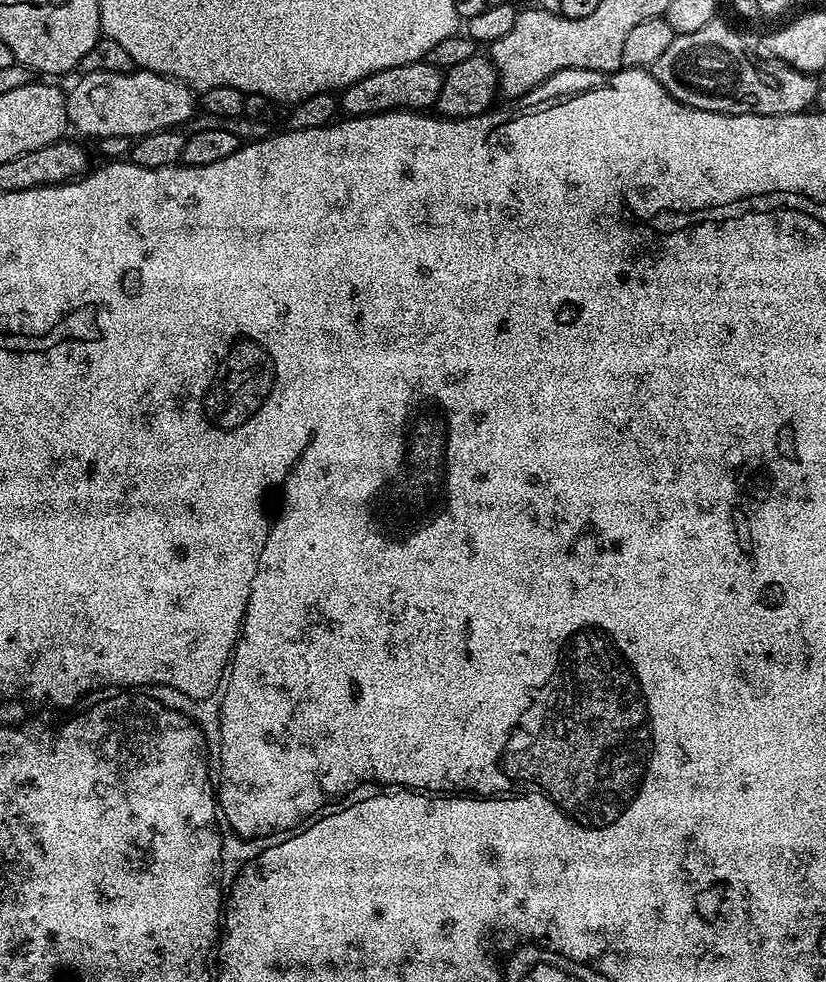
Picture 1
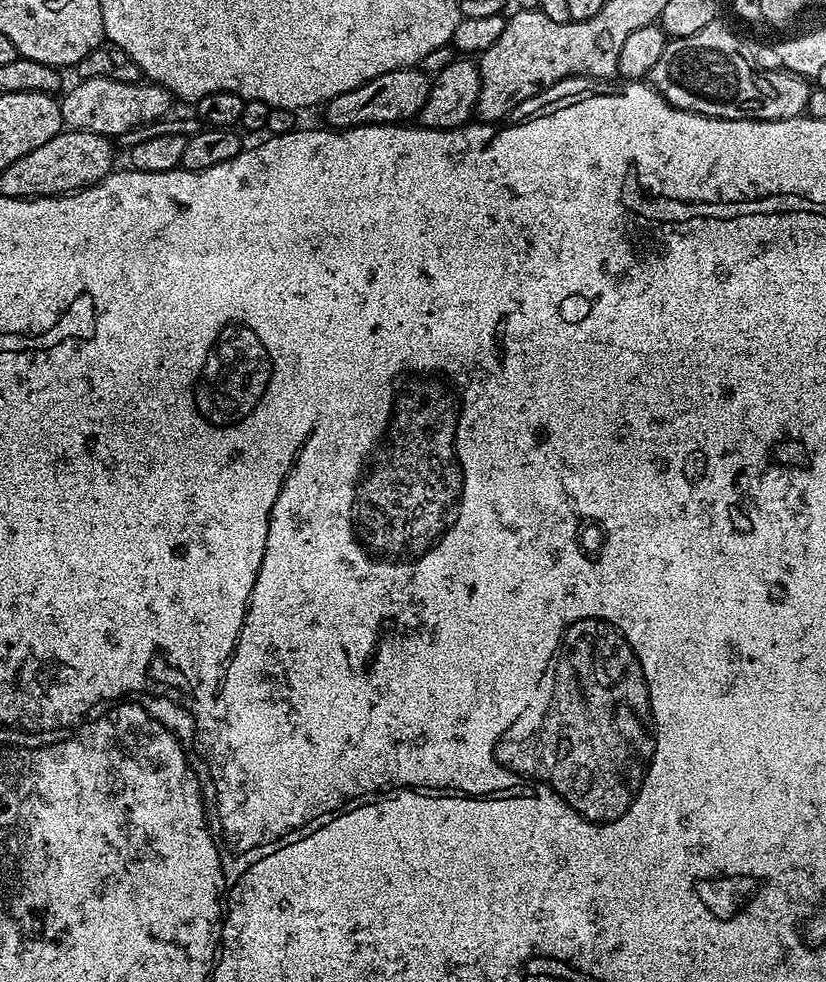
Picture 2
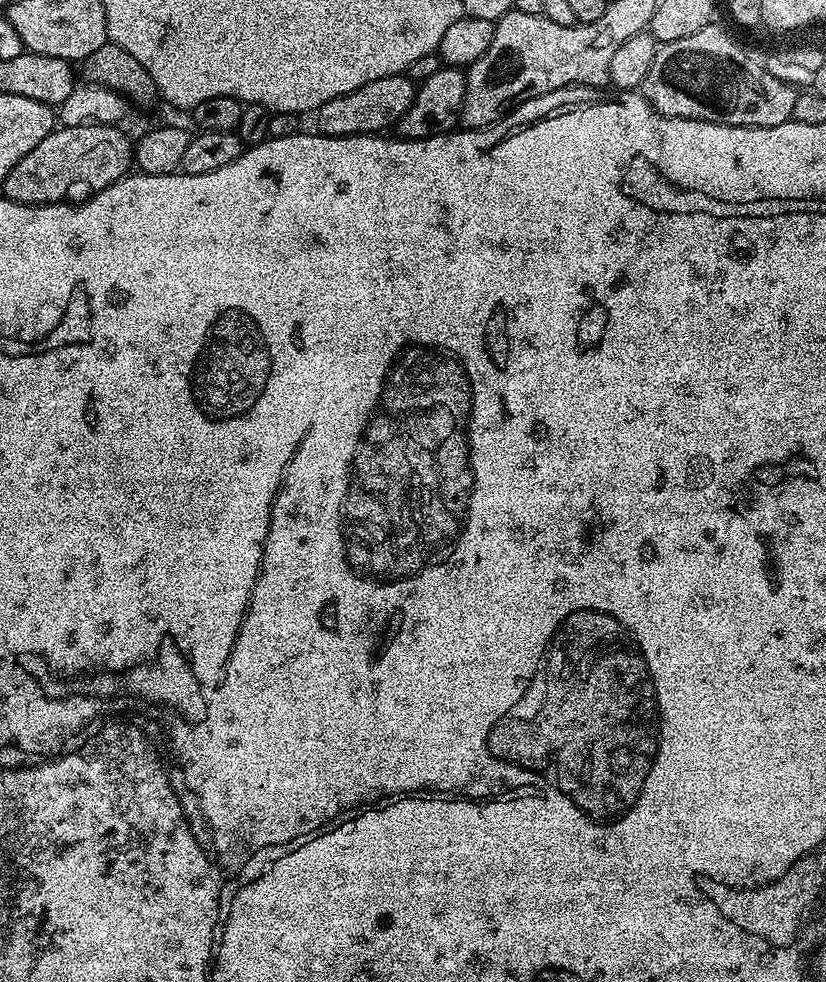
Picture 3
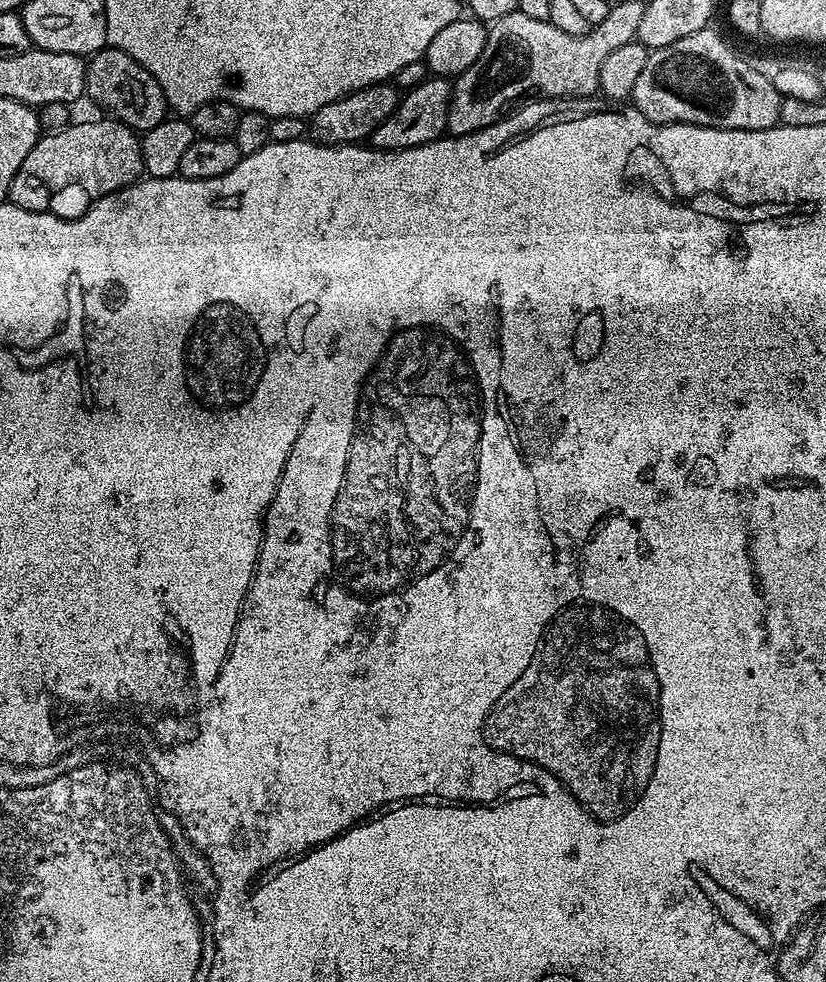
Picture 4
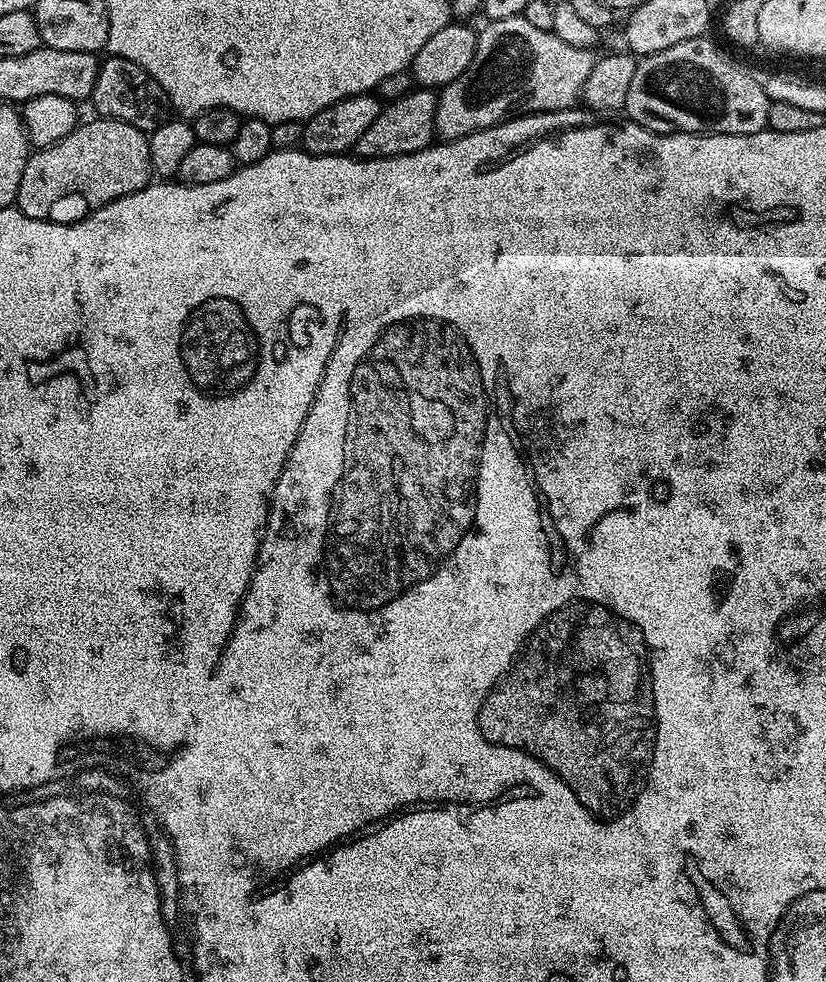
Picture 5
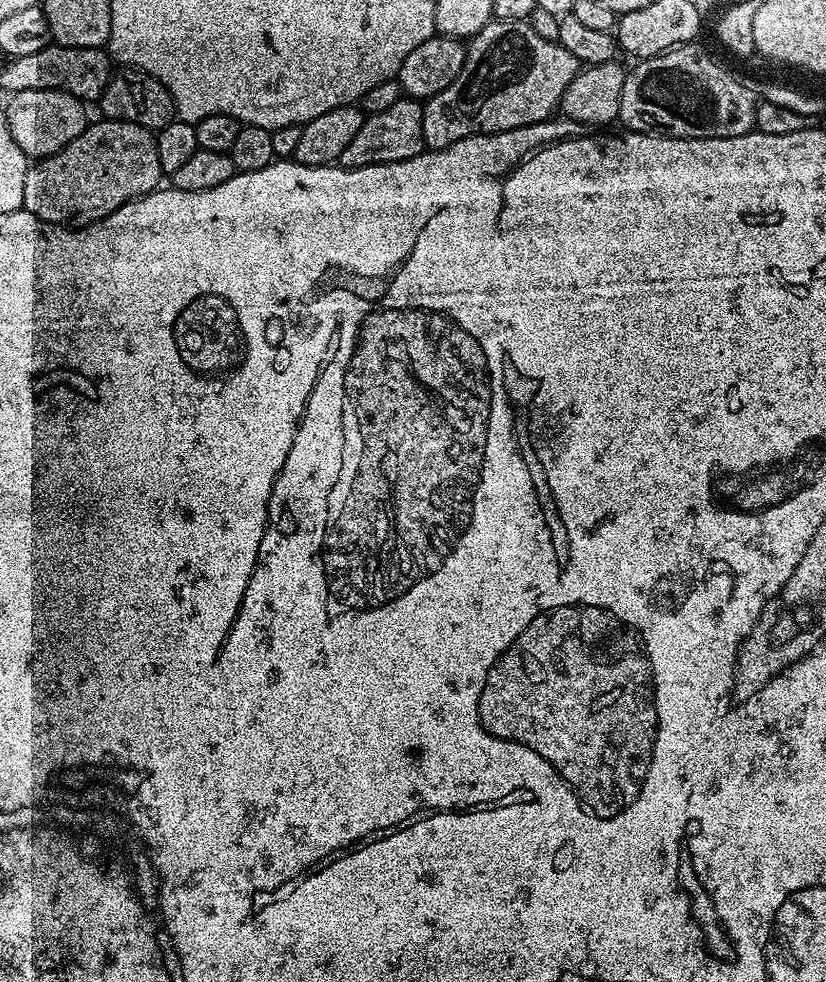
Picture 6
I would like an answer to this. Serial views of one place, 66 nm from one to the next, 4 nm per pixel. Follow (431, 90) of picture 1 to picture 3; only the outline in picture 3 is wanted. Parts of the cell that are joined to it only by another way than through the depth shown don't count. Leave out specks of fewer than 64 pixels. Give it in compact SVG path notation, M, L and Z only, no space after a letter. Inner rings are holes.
M406 74L374 78L374 82L366 82L358 90L350 90L350 94L342 94L330 98L314 113L315 127L325 136L367 136L380 134L391 126L399 125L402 114L410 110L416 97L417 81Z

